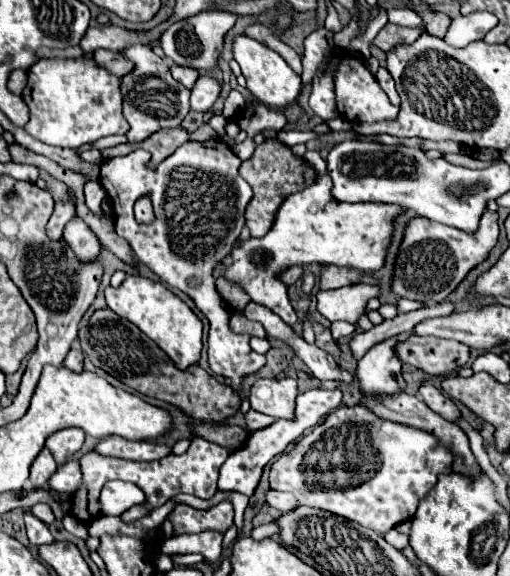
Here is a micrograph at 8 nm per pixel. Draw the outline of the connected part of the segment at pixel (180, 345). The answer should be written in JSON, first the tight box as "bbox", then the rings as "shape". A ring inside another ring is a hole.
{"bbox":[106,274,202,370],"shape":[[[132,274],[118,288],[106,288],[106,304],[120,318],[130,320],[148,338],[152,338],[168,354],[176,368],[186,370],[190,364],[196,364],[200,360],[202,322],[174,292],[170,292],[160,282],[152,282],[148,278]]]}

